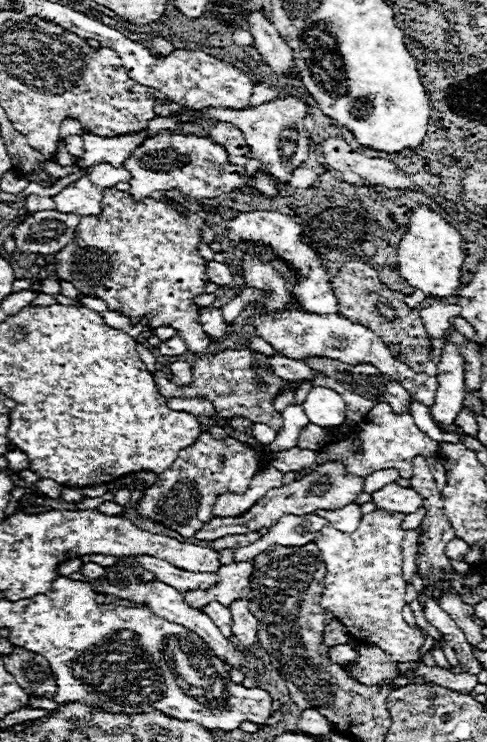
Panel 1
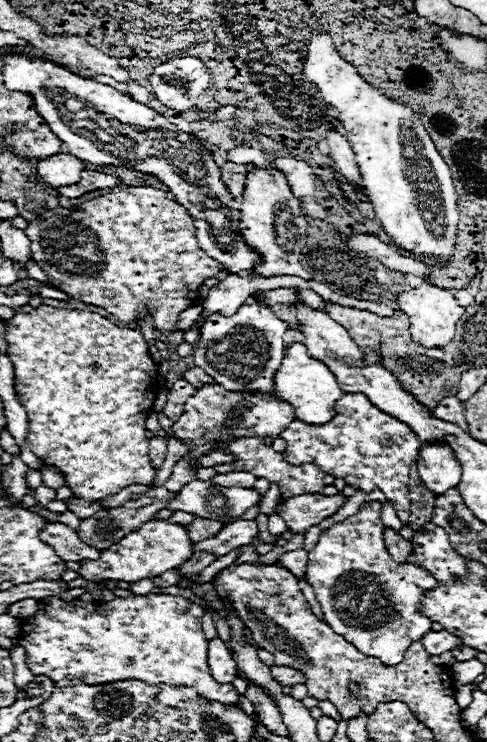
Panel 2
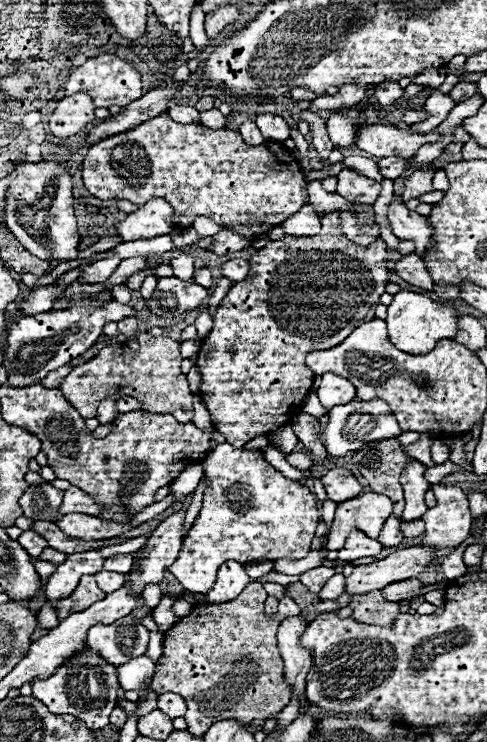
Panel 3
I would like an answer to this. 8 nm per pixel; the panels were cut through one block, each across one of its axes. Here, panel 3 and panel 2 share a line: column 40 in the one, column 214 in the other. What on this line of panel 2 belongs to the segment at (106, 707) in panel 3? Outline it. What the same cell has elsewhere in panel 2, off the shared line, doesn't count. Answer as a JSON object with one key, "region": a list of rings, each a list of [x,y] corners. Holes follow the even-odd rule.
{"region":[[[146,594],[146,596],[128,596],[128,598],[114,598],[110,602],[82,602],[82,600],[62,600],[62,598],[42,598],[40,606],[36,610],[34,616],[26,616],[20,620],[20,634],[18,634],[18,642],[26,648],[26,664],[30,668],[32,674],[44,674],[50,680],[58,682],[64,676],[78,676],[84,684],[110,684],[110,682],[118,682],[118,680],[142,680],[146,684],[168,684],[168,686],[192,686],[196,688],[196,692],[200,692],[200,696],[204,696],[206,700],[212,702],[220,702],[220,704],[228,704],[228,706],[238,706],[238,690],[232,684],[218,684],[212,676],[210,676],[210,668],[206,664],[206,646],[208,640],[204,638],[202,632],[202,616],[204,616],[204,608],[182,598],[182,596],[170,596],[170,594]]]}

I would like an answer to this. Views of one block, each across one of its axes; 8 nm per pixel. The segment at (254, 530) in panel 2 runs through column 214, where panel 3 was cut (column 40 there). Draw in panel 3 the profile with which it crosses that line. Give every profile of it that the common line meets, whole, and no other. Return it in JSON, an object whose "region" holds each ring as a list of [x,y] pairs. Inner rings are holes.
{"region":[[[26,530],[26,532],[22,532],[20,538],[18,538],[18,542],[20,542],[22,548],[24,548],[30,556],[34,556],[34,558],[38,558],[38,556],[42,554],[44,548],[48,548],[46,540],[44,540],[42,536],[38,536],[38,532],[34,532],[34,530]]]}

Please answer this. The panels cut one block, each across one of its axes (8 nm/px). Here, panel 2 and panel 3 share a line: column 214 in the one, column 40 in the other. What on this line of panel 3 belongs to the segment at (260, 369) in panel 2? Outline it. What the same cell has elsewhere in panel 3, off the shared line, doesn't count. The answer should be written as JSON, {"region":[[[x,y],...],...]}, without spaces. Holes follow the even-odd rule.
{"region":[[[76,302],[64,310],[50,310],[44,314],[10,320],[8,322],[8,350],[2,364],[6,368],[10,386],[16,388],[16,386],[40,384],[48,372],[84,354],[94,344],[94,340],[102,334],[102,326],[106,322],[118,322],[118,320],[124,320],[126,316],[134,316],[134,310],[128,304],[108,302],[102,308],[94,308],[94,306]]]}

